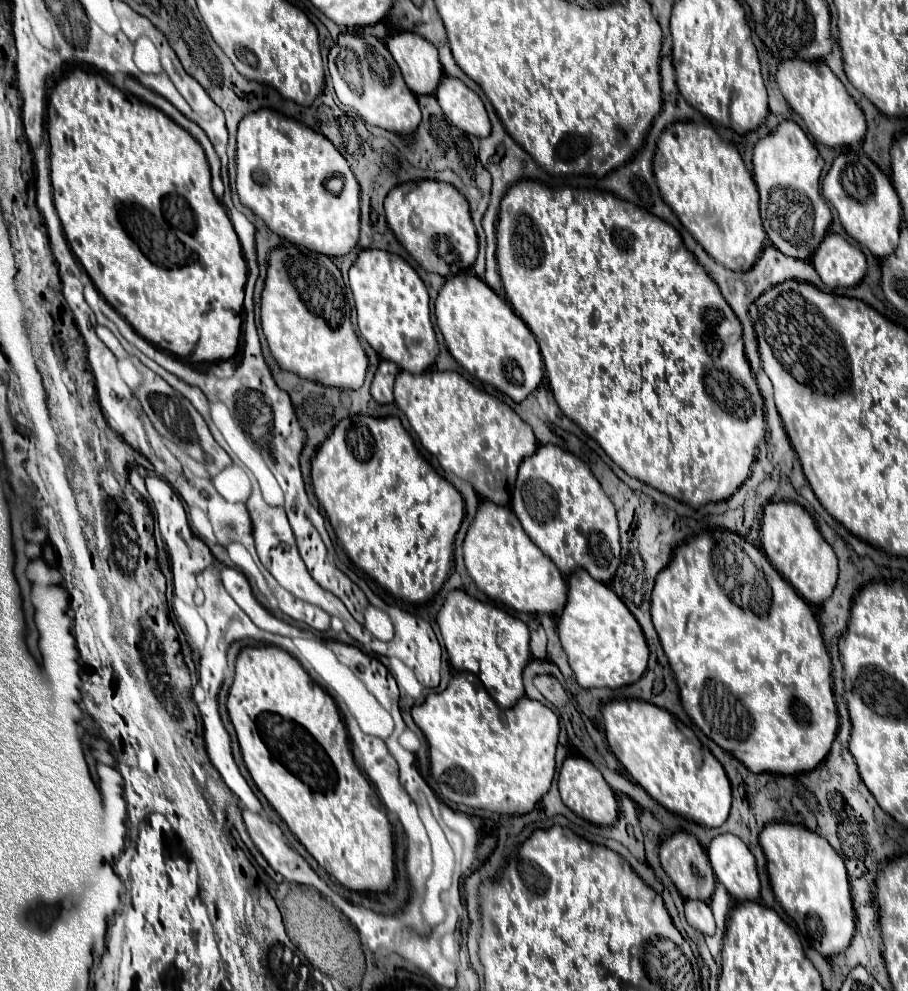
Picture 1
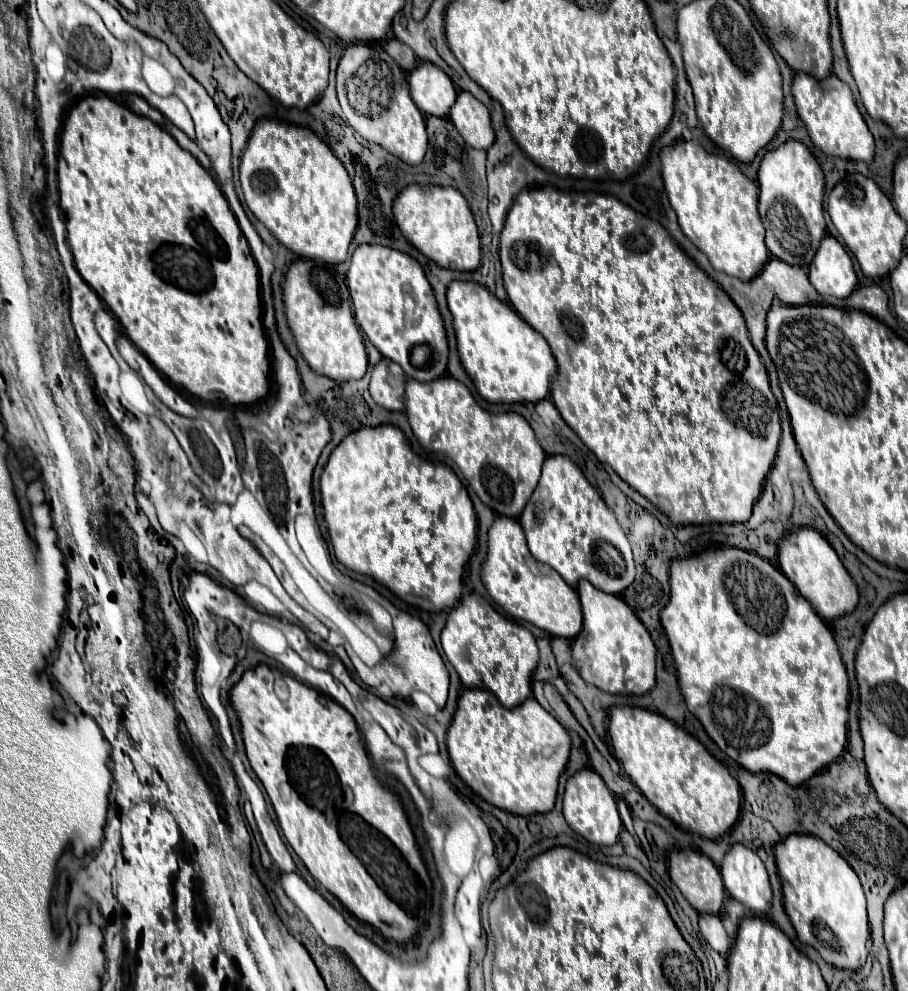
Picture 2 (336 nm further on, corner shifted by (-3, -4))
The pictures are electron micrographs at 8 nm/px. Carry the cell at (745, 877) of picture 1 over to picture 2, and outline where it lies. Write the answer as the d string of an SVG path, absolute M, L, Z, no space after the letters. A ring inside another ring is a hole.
M734 845L720 867L726 891L754 913L768 913L772 889L762 859L744 845Z

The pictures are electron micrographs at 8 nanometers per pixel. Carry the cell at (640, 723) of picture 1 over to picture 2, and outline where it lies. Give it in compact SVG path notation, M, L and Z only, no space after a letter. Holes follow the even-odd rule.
M628 705L612 707L608 733L614 755L632 783L678 827L706 839L716 839L738 821L742 805L738 781L696 737L668 721L664 715Z

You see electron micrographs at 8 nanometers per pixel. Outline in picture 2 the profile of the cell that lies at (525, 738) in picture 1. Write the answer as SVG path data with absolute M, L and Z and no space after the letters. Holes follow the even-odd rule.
M464 689L446 737L448 755L460 779L494 807L524 817L532 813L548 813L554 807L558 779L568 763L570 743L568 731L546 709L542 709L534 697L528 697L516 709L504 709L488 689Z

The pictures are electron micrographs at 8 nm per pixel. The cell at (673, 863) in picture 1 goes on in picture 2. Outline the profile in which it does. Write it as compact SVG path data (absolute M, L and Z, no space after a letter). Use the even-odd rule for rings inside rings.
M692 849L672 851L668 859L668 873L680 893L698 913L720 913L724 885L720 871L706 855Z

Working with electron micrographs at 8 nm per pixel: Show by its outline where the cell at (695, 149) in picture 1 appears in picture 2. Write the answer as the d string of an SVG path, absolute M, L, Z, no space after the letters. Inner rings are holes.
M678 141L660 155L662 179L682 233L710 259L716 271L750 281L768 261L764 225L758 215L758 185L732 161L708 153L694 141Z

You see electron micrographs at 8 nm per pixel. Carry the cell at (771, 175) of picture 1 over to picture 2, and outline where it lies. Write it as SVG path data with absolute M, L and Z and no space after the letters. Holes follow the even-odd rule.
M786 141L778 149L764 155L758 171L760 203L758 211L766 227L766 247L788 265L808 267L816 249L826 235L824 221L824 171L810 149L800 141Z

